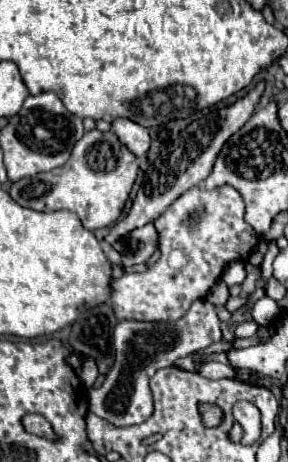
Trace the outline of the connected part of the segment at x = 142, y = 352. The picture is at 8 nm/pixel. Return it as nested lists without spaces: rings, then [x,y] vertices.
[[[206,299],[194,301],[190,311],[174,323],[120,321],[114,329],[116,361],[114,361],[112,369],[108,371],[104,383],[98,389],[90,389],[90,393],[88,393],[90,411],[94,415],[110,421],[116,427],[144,423],[154,411],[152,395],[150,395],[150,387],[148,387],[150,377],[158,369],[174,365],[176,359],[202,351],[216,341],[222,341],[220,319],[214,311],[214,305]]]

